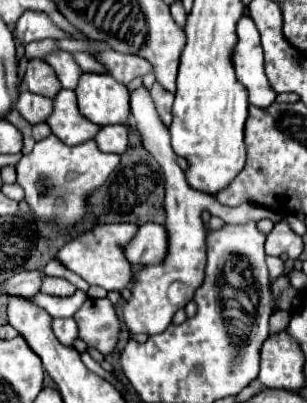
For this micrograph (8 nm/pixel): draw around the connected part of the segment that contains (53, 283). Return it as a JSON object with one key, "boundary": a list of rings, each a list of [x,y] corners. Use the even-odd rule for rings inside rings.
{"boundary":[[[45,277],[43,285],[41,285],[41,293],[55,295],[55,297],[69,297],[75,291],[77,289],[73,283],[69,283],[67,279],[59,279],[59,277]]]}

